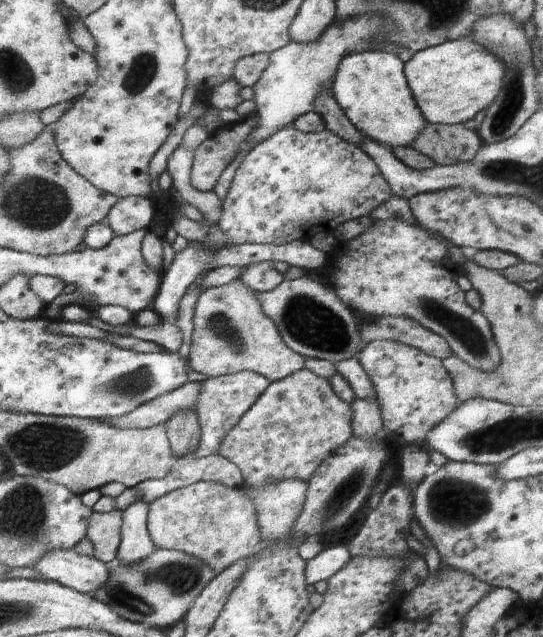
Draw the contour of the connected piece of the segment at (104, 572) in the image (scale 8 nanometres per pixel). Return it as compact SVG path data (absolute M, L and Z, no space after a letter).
M73 548L58 549L44 555L31 572L50 579L81 593L93 593L109 577L109 564L78 554Z

